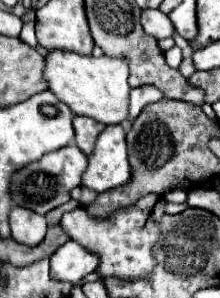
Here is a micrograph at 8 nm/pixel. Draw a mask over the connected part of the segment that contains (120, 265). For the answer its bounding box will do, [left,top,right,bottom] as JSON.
[60,193,166,281]

